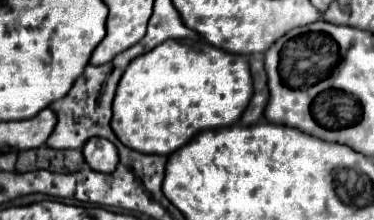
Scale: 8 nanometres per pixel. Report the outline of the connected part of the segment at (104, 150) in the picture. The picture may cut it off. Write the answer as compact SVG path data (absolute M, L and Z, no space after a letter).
M93 137L83 145L83 157L87 161L87 165L93 171L101 171L101 173L111 173L119 161L117 157L117 147L101 137Z

